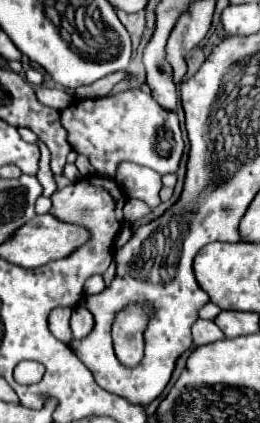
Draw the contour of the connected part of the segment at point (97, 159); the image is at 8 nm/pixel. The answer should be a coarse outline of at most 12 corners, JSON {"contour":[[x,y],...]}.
{"contour":[[130,89],[60,111],[102,177],[120,161],[176,173],[176,113]]}

